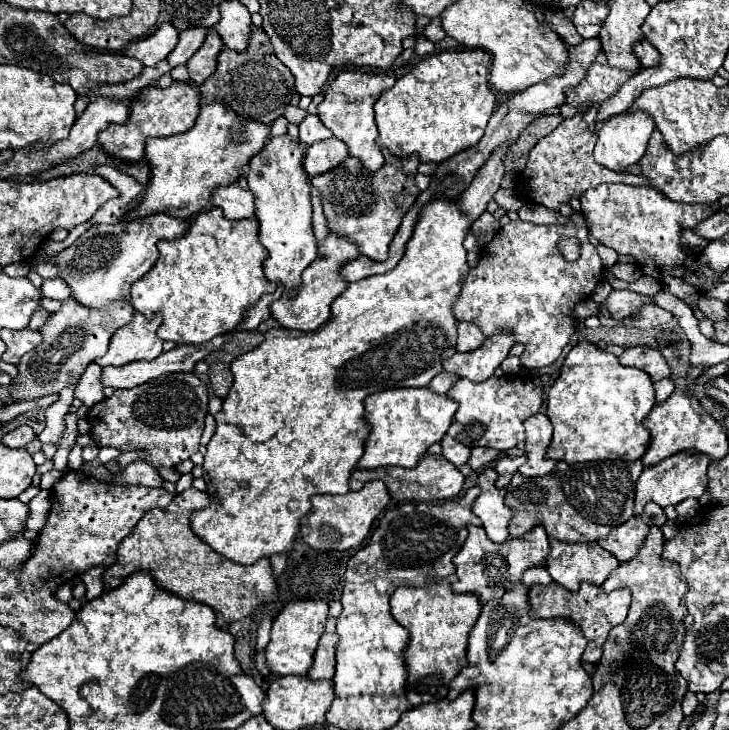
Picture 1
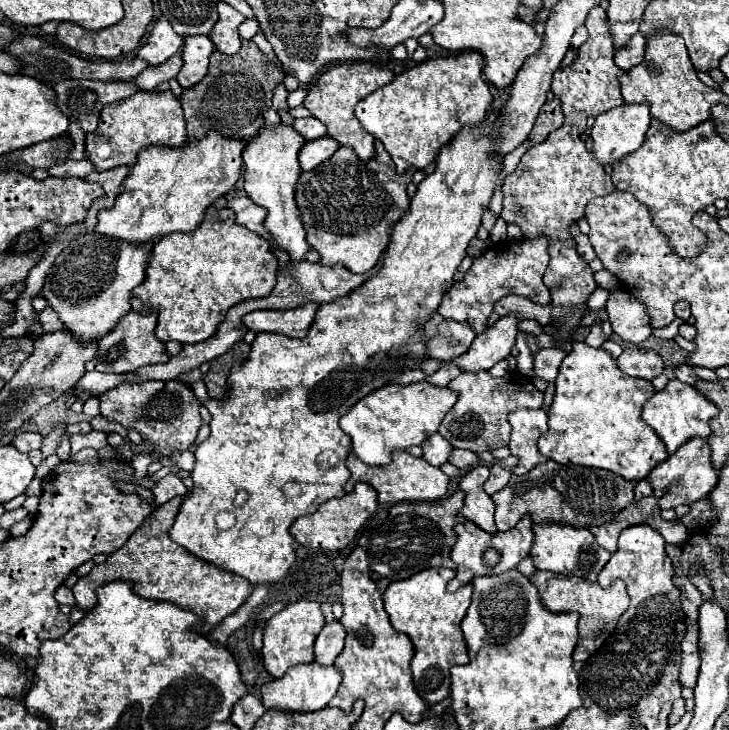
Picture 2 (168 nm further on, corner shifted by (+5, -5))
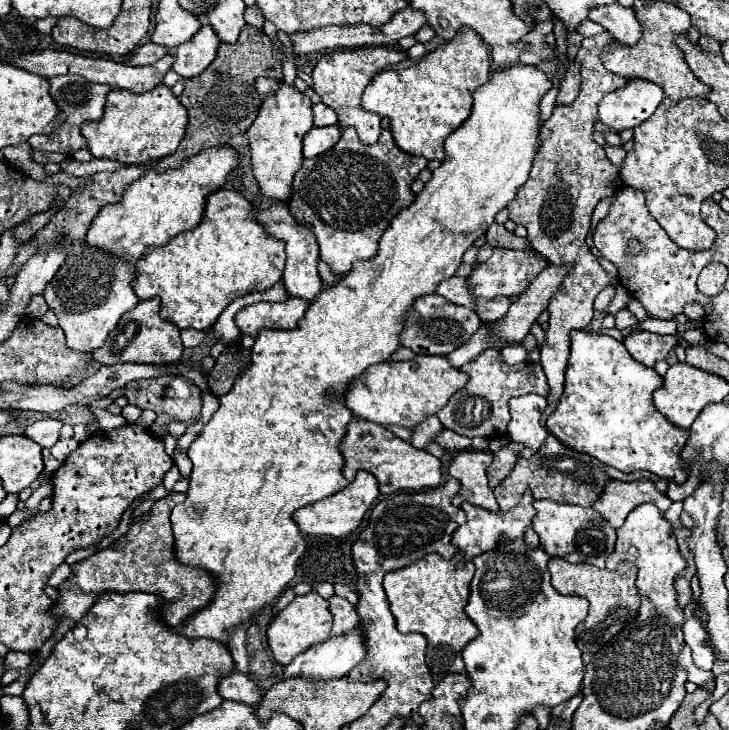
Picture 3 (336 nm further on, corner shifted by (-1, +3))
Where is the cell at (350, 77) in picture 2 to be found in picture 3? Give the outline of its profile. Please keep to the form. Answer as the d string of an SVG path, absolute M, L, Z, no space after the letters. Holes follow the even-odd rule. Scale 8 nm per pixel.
M359 47L359 49L345 49L345 51L341 49L341 51L325 53L313 69L313 81L315 81L313 89L321 95L325 105L337 111L339 127L355 127L363 143L375 143L379 137L381 117L361 107L363 89L369 85L375 73L379 73L383 67L391 65L393 61L403 61L405 57L407 53L401 51L399 47L363 47L363 49Z

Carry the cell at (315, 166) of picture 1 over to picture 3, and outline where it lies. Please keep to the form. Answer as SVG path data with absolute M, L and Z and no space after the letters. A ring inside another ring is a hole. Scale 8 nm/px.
M331 125L331 127L313 127L305 139L303 139L303 155L309 157L317 157L321 153L325 153L327 149L331 149L341 137L341 129Z

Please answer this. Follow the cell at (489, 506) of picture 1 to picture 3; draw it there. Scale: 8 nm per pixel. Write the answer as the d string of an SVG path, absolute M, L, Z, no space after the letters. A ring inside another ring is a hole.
M459 451L451 457L449 473L459 479L461 489L451 499L455 505L461 505L463 499L471 505L483 507L487 511L499 511L491 487L487 485L487 467L491 465L491 453L487 451Z

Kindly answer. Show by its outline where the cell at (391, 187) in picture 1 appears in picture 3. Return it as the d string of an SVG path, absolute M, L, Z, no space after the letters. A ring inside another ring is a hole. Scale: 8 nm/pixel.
M387 117L381 121L381 135L373 145L361 143L355 129L343 127L337 145L315 159L305 159L295 173L295 195L289 211L315 233L321 249L319 259L329 265L331 273L345 275L353 267L353 261L377 255L379 237L391 219L415 201L409 183L417 179L427 164L424 157L407 155L397 147ZM375 167L381 169L379 177L373 175Z

